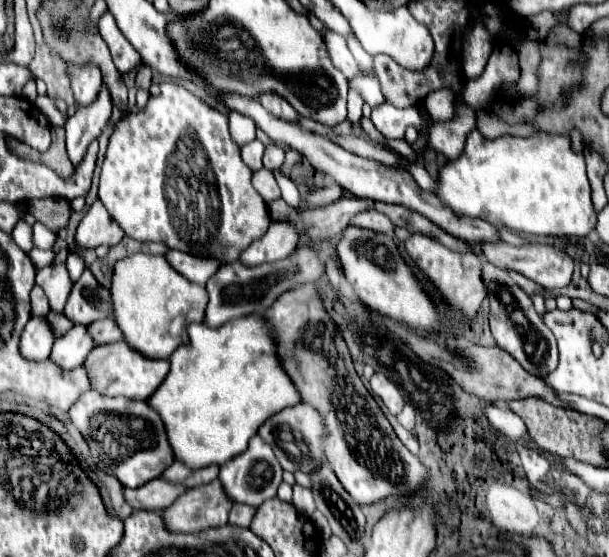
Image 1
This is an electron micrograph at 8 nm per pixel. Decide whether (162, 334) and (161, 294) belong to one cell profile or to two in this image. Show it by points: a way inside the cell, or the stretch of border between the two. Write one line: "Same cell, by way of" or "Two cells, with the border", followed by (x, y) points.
Same cell, by way of (160, 314)

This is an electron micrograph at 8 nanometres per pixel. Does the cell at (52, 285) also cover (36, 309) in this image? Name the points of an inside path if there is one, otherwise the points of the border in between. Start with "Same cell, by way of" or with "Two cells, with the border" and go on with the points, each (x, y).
Two cells, with the border (36, 285), (39, 285), (39, 287), (43, 288), (45, 295), (48, 297), (50, 310)

